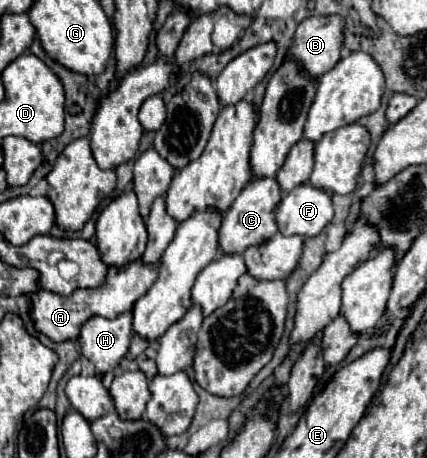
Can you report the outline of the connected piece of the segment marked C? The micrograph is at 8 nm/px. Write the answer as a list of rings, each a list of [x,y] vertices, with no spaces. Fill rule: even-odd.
[[[261,178],[251,180],[237,200],[231,204],[229,212],[223,216],[223,224],[219,228],[219,252],[221,254],[241,254],[249,246],[257,246],[265,242],[277,232],[275,224],[275,208],[281,200],[281,190],[275,178]]]

